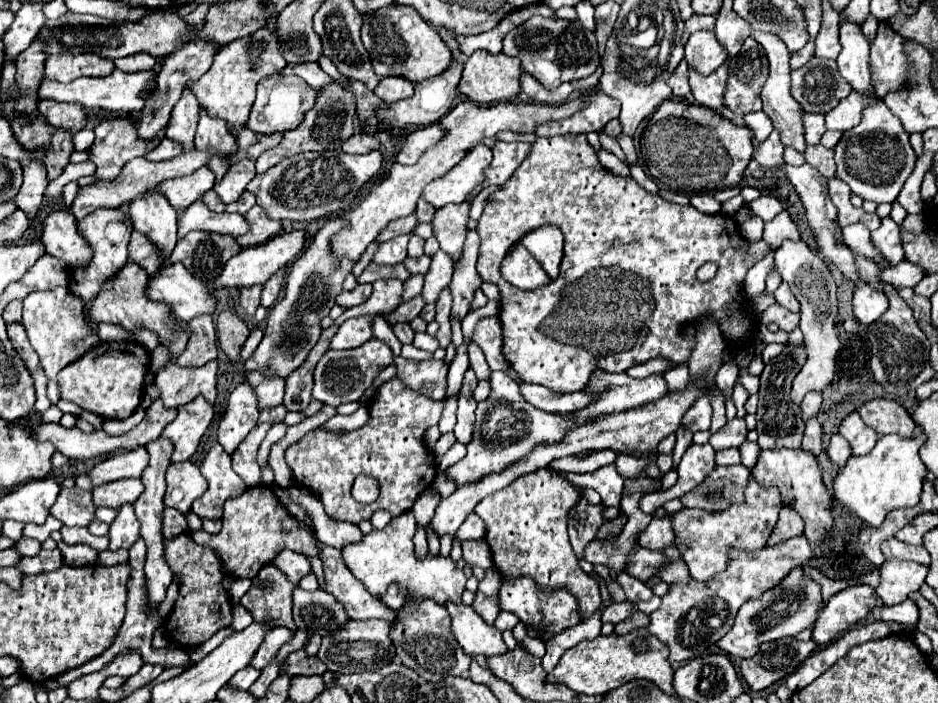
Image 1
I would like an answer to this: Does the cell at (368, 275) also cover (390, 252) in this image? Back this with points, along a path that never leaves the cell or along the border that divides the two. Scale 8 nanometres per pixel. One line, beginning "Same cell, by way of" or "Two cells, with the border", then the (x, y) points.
Two cells, with the border (372, 261), (383, 265), (403, 263)

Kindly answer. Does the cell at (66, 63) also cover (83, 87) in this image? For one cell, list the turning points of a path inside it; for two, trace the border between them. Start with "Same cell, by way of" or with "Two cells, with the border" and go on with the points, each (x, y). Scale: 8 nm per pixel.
Two cells, with the border (43, 77), (68, 83), (81, 77), (103, 78), (110, 76), (116, 68)

